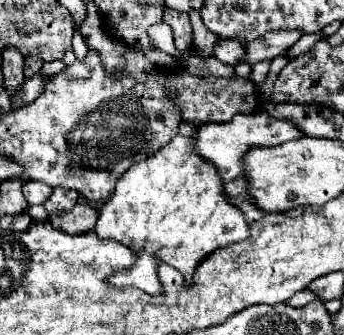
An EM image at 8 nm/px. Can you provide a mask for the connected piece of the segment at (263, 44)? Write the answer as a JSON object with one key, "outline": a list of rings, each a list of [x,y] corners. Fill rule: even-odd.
{"outline":[[[274,31],[262,35],[262,39],[256,39],[254,43],[246,45],[246,57],[248,63],[258,63],[266,59],[274,59],[276,55],[284,55],[290,45],[294,45],[304,31]]]}

